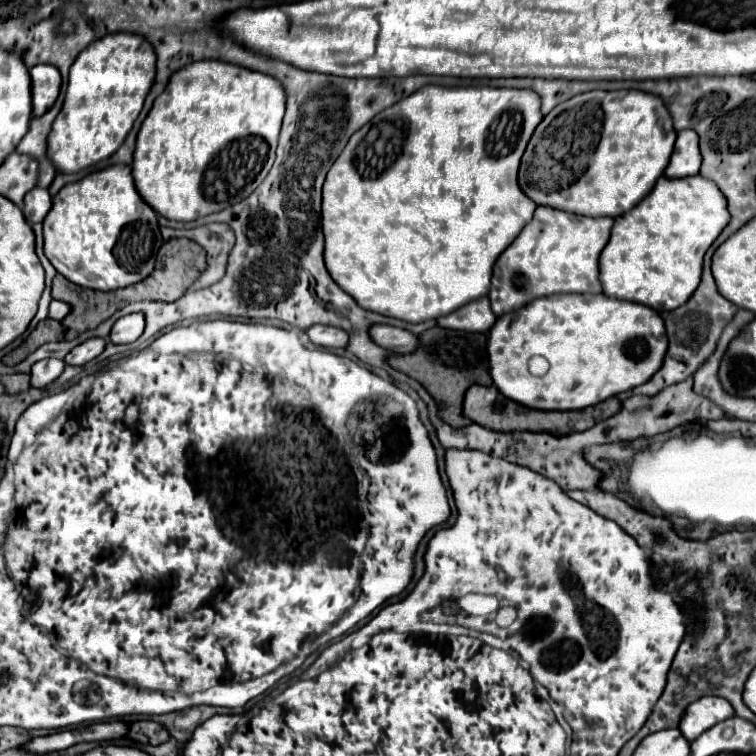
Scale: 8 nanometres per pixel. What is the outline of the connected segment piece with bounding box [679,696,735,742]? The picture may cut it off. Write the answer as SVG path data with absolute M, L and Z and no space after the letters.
M703 696L687 706L687 710L681 716L679 730L691 742L697 736L701 736L705 730L715 726L717 722L723 722L723 720L731 718L733 714L735 714L733 706L725 698Z

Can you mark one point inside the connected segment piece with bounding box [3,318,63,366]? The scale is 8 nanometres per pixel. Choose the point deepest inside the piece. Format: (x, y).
(49, 329)

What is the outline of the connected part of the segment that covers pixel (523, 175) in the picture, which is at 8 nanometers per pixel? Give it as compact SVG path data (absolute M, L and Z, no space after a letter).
M641 90L585 92L559 104L535 128L521 158L519 188L537 206L617 218L643 200L663 176L675 138L661 98Z

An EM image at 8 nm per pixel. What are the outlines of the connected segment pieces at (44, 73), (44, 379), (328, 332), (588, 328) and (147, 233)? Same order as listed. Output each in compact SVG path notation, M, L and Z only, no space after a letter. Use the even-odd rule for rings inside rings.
M39 64L29 70L31 94L33 94L33 116L43 116L59 96L61 74L53 66Z
M49 358L49 360L41 360L31 368L31 386L35 388L45 388L47 384L51 384L53 380L57 380L61 376L65 368L63 360L57 358Z
M311 326L305 330L309 340L321 348L345 348L347 346L347 332L333 326Z
M555 294L533 300L531 304L497 318L489 332L487 356L489 374L497 390L527 408L535 410L581 410L599 404L611 396L647 382L663 364L667 352L667 334L661 316L635 302L623 302L605 294ZM531 356L543 356L551 368L545 376L531 376L527 362Z
M117 164L59 190L43 220L43 242L47 260L67 280L83 288L111 292L137 284L153 272L163 238L157 214L135 190L131 166Z

